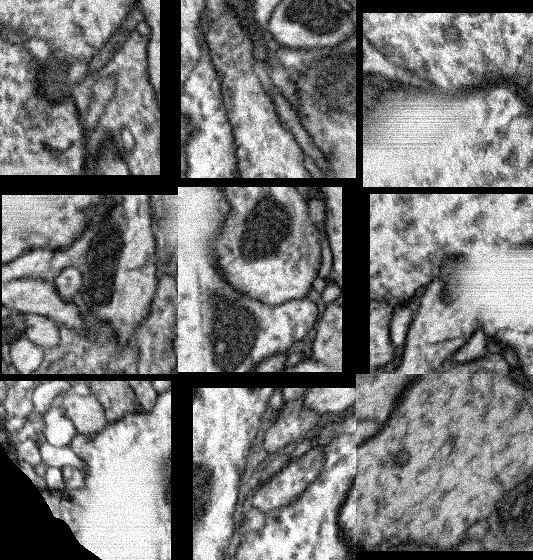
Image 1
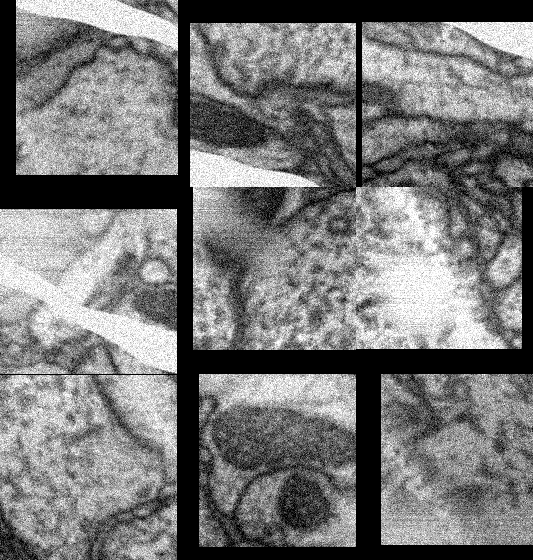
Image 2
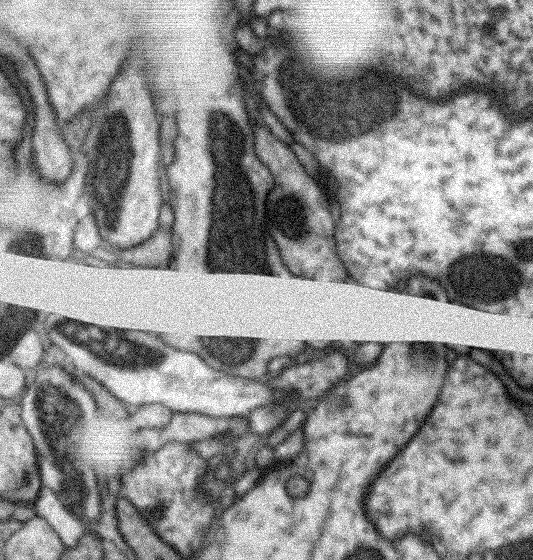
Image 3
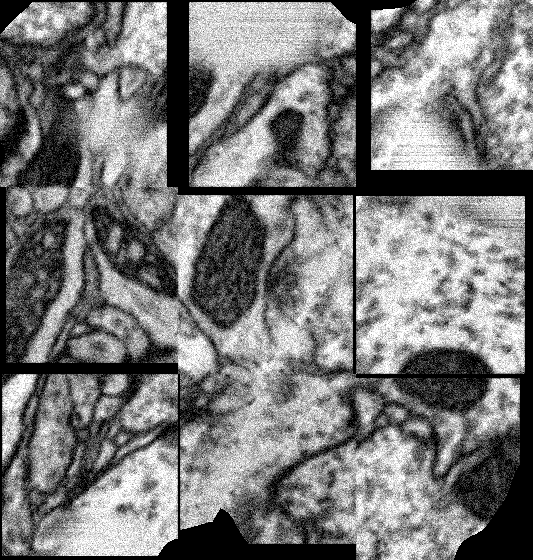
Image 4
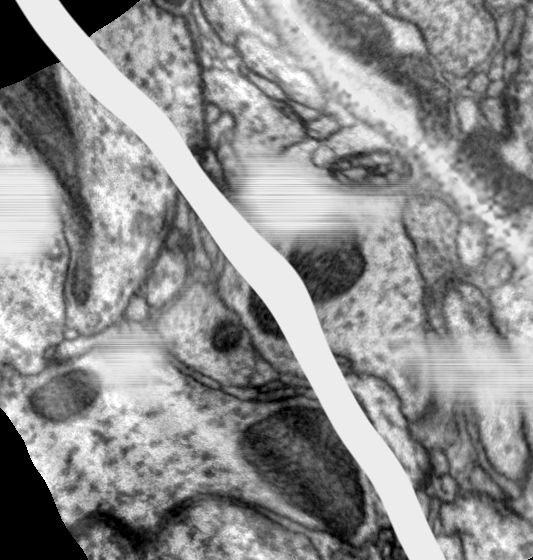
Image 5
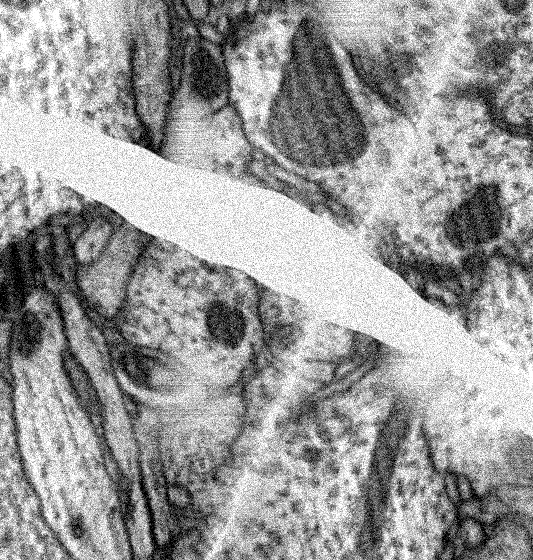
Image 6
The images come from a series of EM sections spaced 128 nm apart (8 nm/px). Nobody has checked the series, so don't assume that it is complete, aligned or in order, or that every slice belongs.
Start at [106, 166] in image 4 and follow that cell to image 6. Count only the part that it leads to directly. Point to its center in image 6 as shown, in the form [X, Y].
[90, 245]

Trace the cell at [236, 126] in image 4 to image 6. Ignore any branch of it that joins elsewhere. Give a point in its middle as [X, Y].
[204, 90]

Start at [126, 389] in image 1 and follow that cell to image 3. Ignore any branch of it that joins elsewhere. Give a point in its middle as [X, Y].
[115, 410]

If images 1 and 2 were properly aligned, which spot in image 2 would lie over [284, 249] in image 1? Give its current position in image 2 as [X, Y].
[288, 512]

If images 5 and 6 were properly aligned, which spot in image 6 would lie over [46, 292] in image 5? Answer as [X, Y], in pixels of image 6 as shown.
[456, 393]

